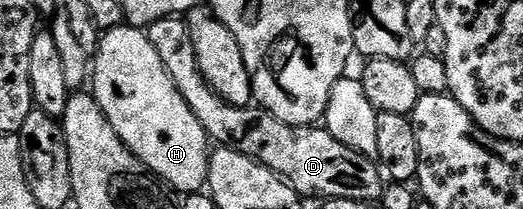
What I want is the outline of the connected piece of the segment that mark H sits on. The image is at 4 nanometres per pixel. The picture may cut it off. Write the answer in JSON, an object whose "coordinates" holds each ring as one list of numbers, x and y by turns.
{"coordinates":[[131,26,107,29,101,35,100,47,94,53,94,59,96,65,92,68,90,91,96,97,98,106,102,106,120,141,146,165,153,176,163,180,177,193,201,191,208,183,210,137,198,118,194,118,190,106,186,106,182,94,178,94,178,86,174,86,170,74,166,74,166,66,162,66,158,50,154,50,154,46,148,41,147,31]]}

